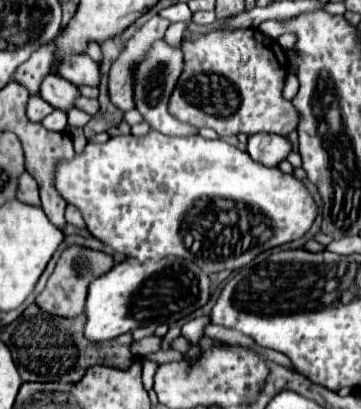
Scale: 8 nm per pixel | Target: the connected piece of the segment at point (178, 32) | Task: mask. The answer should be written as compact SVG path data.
M177 22L170 24L164 35L165 41L171 46L175 47L180 46L183 33L186 29L187 29L187 24L184 22Z

